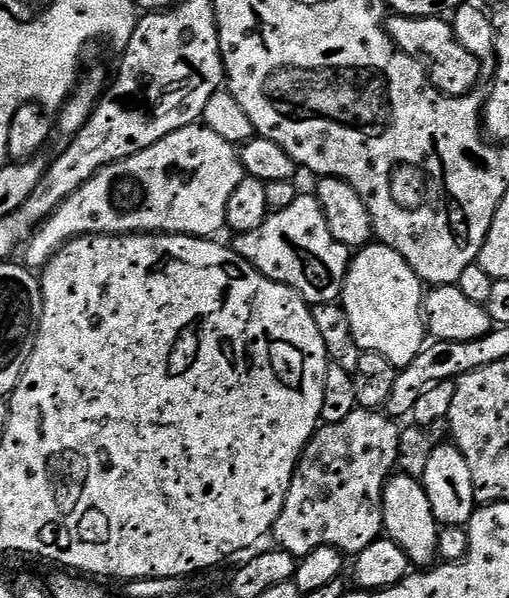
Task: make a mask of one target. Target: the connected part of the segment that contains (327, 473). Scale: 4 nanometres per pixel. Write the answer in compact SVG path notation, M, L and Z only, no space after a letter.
M361 408L354 410L352 416L340 420L340 424L325 424L315 430L294 470L284 508L274 522L273 545L299 560L307 558L316 548L325 546L341 550L346 556L357 556L361 550L368 548L368 544L383 537L382 490L398 465L401 435L399 423L389 414Z

